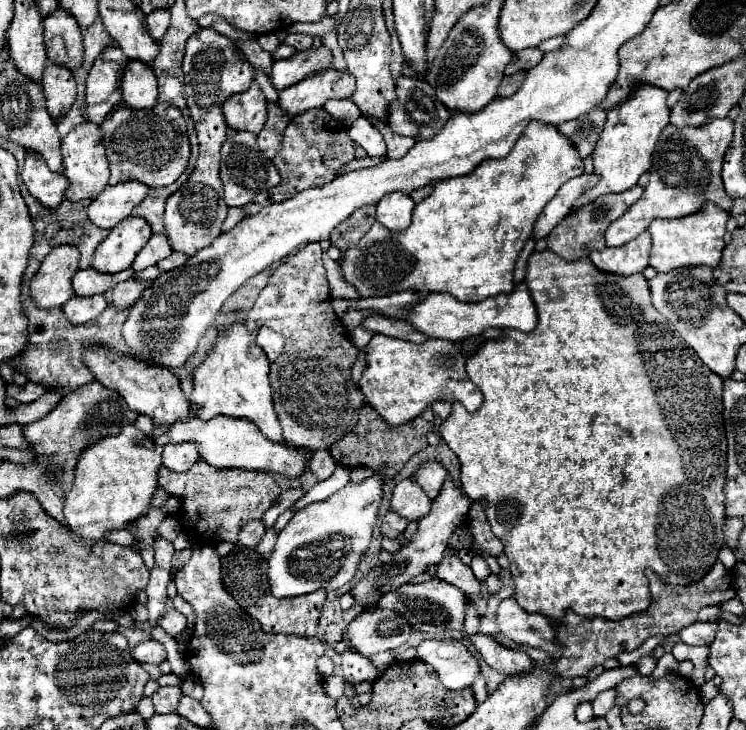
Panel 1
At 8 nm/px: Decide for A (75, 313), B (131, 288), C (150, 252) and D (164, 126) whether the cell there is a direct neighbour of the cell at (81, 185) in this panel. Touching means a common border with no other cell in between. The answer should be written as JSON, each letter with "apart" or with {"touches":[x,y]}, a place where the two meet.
{"A":"apart","B":"apart","C":"apart","D":{"touches":[105,153]}}

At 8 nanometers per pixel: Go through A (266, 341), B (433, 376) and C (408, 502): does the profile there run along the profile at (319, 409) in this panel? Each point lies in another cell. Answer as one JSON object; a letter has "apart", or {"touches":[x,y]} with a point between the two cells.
{"A":{"touches":[279,333]},"B":{"touches":[362,393]},"C":"apart"}

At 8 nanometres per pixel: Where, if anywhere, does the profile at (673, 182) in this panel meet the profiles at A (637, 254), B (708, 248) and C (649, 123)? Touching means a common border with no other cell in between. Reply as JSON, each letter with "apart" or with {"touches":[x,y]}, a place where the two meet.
{"A":{"touches":[628,241]},"B":{"touches":[690,213]},"C":{"touches":[655,146]}}

